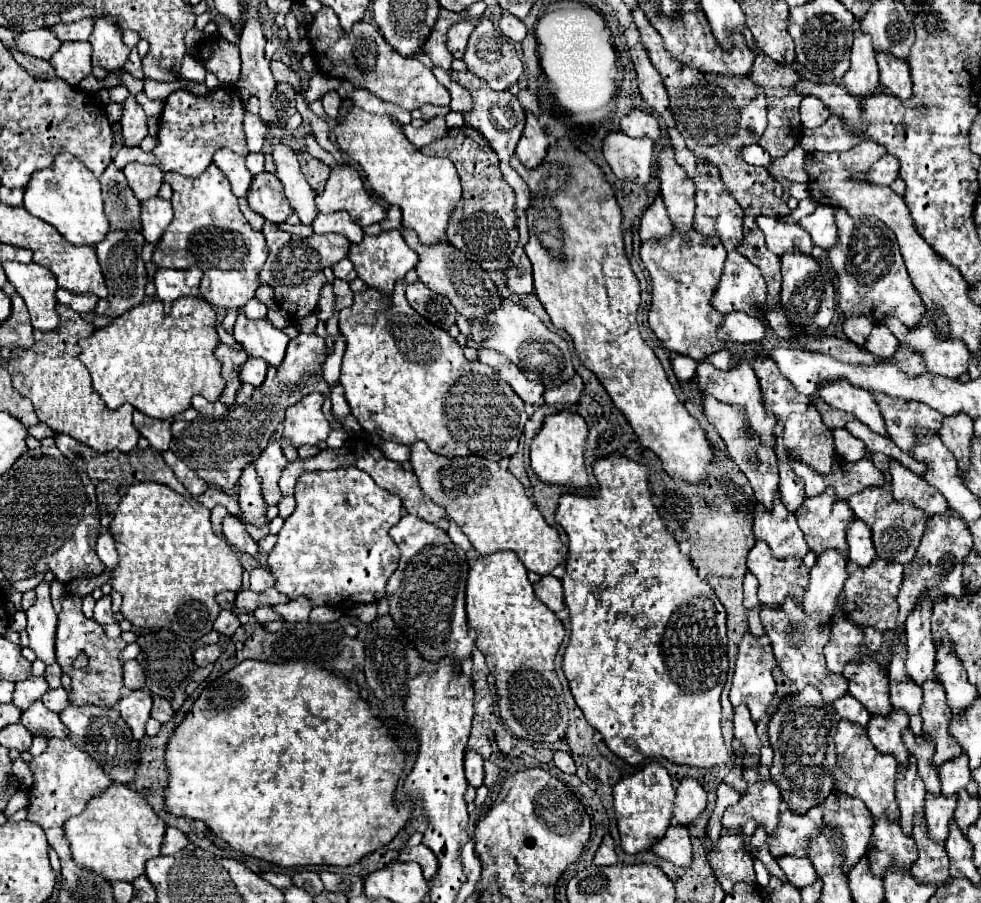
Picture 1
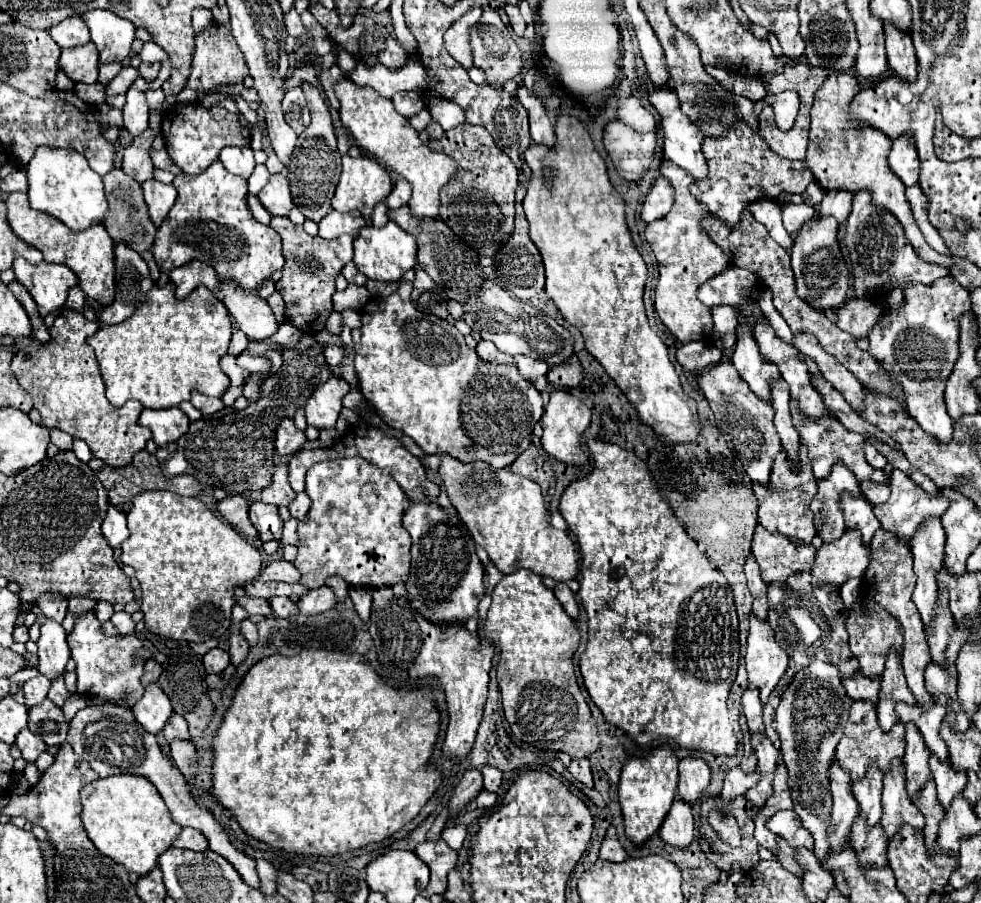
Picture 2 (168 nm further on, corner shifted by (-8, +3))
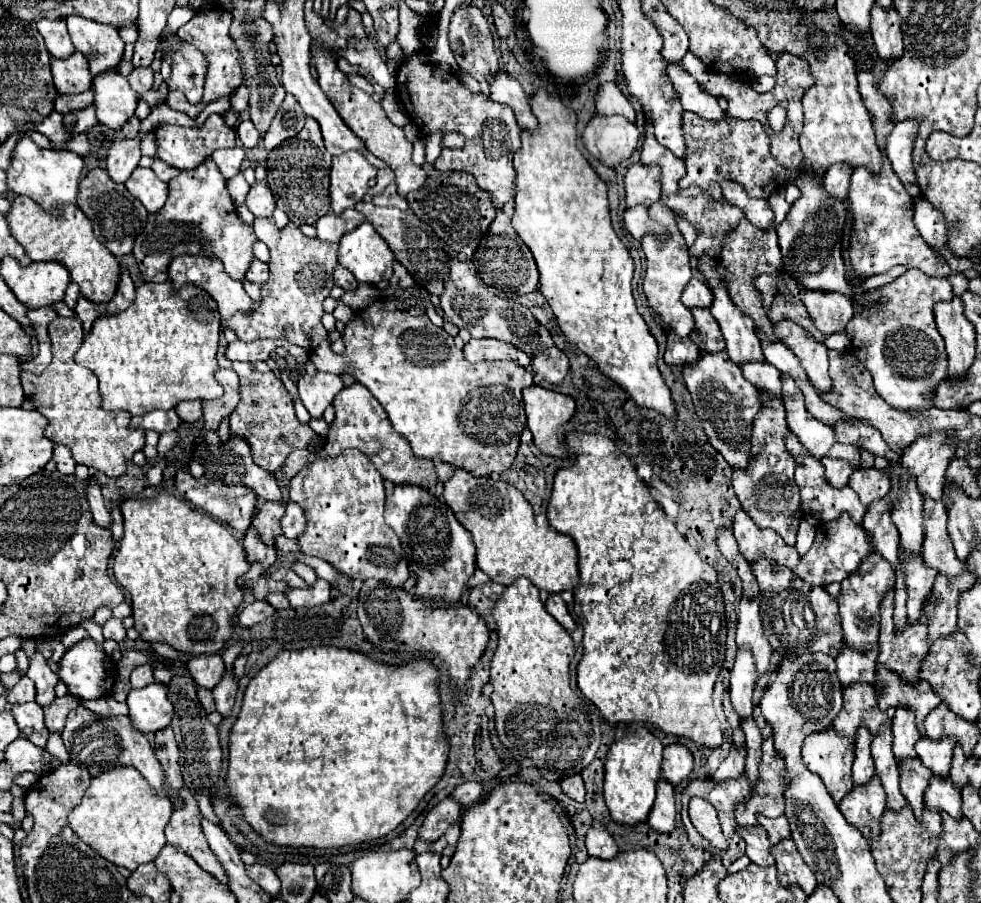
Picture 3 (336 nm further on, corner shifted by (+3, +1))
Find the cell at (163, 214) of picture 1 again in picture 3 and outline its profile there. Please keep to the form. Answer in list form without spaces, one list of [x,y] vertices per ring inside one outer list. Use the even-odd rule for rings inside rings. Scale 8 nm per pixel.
[[[137,167],[133,171],[133,175],[127,179],[125,187],[127,187],[127,191],[135,199],[139,199],[145,205],[145,209],[149,213],[157,213],[165,205],[165,199],[167,199],[167,183],[163,183],[153,173],[153,169]]]

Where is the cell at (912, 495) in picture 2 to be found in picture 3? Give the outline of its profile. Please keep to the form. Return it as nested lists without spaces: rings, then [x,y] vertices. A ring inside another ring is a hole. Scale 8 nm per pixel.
[[[939,433],[919,435],[919,439],[915,439],[915,443],[907,447],[907,451],[903,451],[901,461],[895,467],[887,467],[887,473],[893,473],[891,493],[899,491],[901,473],[913,473],[917,479],[917,487],[925,497],[943,497],[945,471],[951,457],[955,455],[955,439],[951,441],[951,447],[947,447],[947,443],[943,443],[945,437],[947,435]]]

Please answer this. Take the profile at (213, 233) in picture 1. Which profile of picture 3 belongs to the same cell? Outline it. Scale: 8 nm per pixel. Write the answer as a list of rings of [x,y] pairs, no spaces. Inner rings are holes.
[[[207,159],[199,167],[191,171],[181,171],[169,181],[167,203],[161,211],[157,211],[155,219],[149,219],[145,231],[135,239],[133,257],[137,259],[141,277],[147,283],[165,283],[167,267],[173,257],[183,253],[197,255],[199,251],[221,259],[225,271],[233,279],[241,281],[253,261],[255,241],[257,237],[253,233],[253,227],[243,225],[235,213],[235,205],[229,197],[225,177],[219,173],[217,165]]]

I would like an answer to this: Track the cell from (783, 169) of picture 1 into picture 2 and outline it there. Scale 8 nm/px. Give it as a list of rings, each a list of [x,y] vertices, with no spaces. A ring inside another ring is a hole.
[[[740,121],[738,127],[730,129],[724,137],[706,137],[702,143],[702,153],[710,173],[704,181],[694,183],[694,195],[714,217],[722,219],[722,223],[726,223],[730,229],[738,227],[742,211],[752,203],[752,199],[760,197],[762,189],[766,189],[770,197],[776,197],[782,191],[794,195],[800,193],[800,189],[806,189],[806,185],[810,185],[814,179],[804,161],[778,157],[774,151],[770,151],[766,141],[744,121]]]

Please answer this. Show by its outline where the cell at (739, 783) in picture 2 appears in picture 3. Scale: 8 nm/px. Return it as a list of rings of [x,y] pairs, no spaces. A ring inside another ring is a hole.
[[[731,747],[729,755],[725,761],[719,765],[719,769],[713,773],[713,781],[725,781],[725,779],[735,779],[743,773],[745,769],[745,747]]]

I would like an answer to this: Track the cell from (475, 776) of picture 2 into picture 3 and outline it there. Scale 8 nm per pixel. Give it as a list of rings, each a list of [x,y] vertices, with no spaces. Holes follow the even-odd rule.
[[[449,797],[443,799],[439,805],[435,805],[427,813],[427,817],[419,829],[419,839],[437,841],[451,825],[455,825],[459,821],[459,817],[461,817],[461,805]]]

